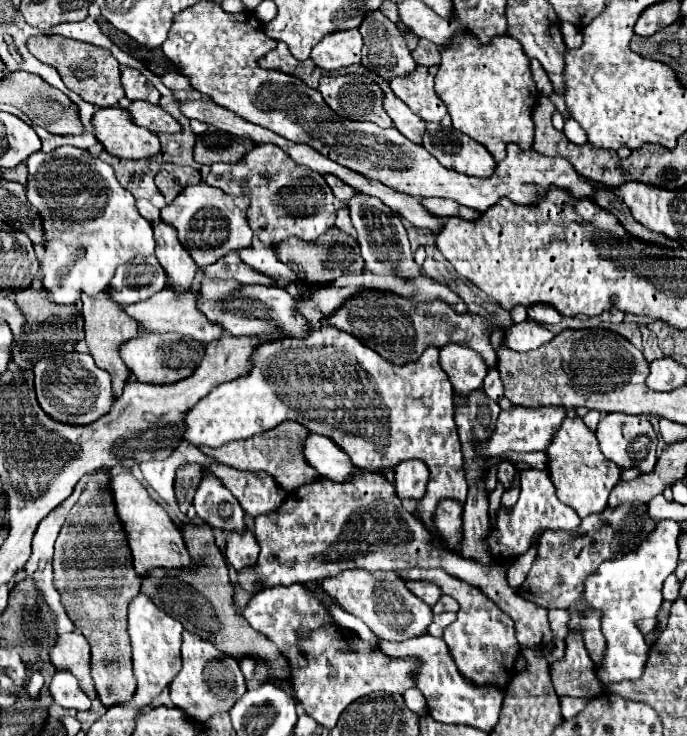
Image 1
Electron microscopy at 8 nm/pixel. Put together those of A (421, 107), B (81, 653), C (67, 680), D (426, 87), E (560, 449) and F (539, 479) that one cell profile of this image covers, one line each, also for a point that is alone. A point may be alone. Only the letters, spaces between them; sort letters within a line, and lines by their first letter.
A D
B
C
E
F

